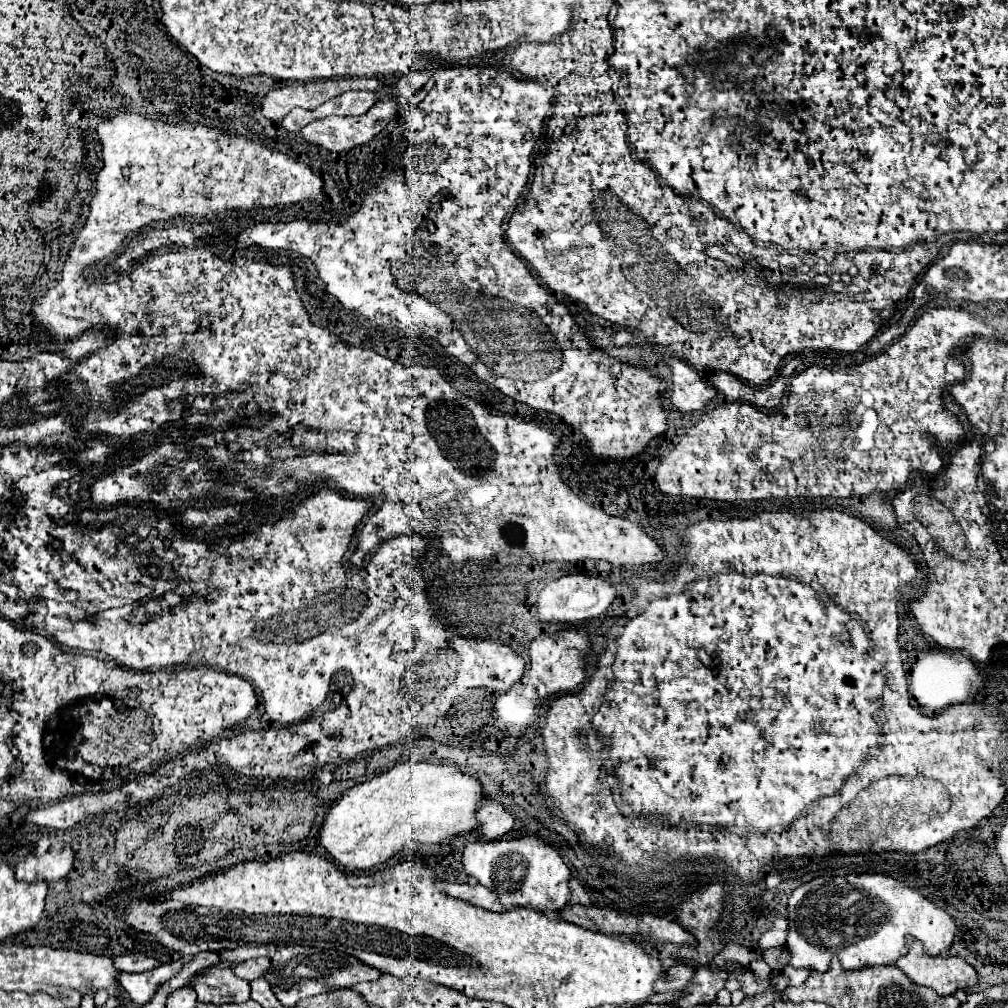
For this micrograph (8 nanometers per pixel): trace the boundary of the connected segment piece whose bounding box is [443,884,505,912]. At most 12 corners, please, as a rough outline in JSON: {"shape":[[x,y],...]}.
{"shape":[[449,884],[445,894],[491,912],[505,912],[487,886]]}

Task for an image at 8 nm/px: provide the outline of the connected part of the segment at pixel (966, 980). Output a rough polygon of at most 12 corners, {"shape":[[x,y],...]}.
{"shape":[[919,940],[895,962],[939,996],[973,988],[977,970],[959,956],[927,956]]}

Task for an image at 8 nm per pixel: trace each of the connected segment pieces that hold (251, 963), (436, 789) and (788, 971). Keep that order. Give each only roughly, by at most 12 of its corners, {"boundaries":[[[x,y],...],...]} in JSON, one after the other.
{"boundaries":[[[267,956],[239,962],[233,972],[245,980],[261,978]],[[403,762],[347,790],[319,842],[375,870],[475,830],[483,786]],[[785,966],[791,986],[799,986],[809,976],[809,968]]]}

